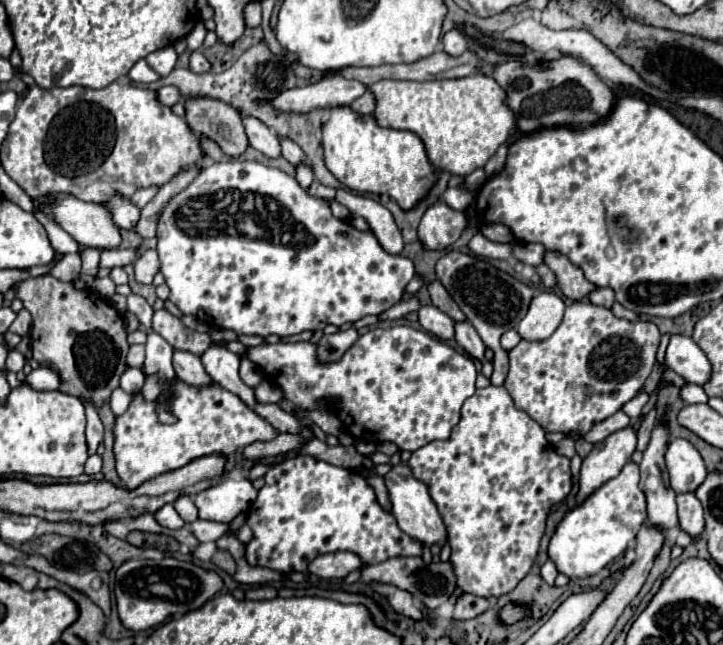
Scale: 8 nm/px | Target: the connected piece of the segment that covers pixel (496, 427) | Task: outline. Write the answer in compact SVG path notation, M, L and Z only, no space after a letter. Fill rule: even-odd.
M488 385L484 389L476 389L476 393L466 399L464 407L462 407L462 417L460 417L460 423L456 423L456 427L452 429L452 435L444 441L432 441L420 449L416 449L412 453L412 457L408 459L408 467L412 469L412 475L422 481L428 491L430 491L430 497L434 499L446 527L448 527L448 543L450 543L450 549L452 549L452 555L450 555L450 563L456 571L456 581L458 581L458 587L464 591L464 593L472 593L472 595L478 595L478 597L500 597L500 595L506 595L510 593L518 581L530 571L532 563L534 563L534 557L538 553L538 545L540 545L540 539L542 539L542 533L544 533L544 525L546 525L546 515L550 511L550 507L558 501L562 501L570 489L572 489L572 479L570 479L570 459L558 455L552 445L546 441L544 437L544 429L526 413L526 411L520 411L516 409L512 397L508 395L508 391L504 387L494 387L494 385Z

